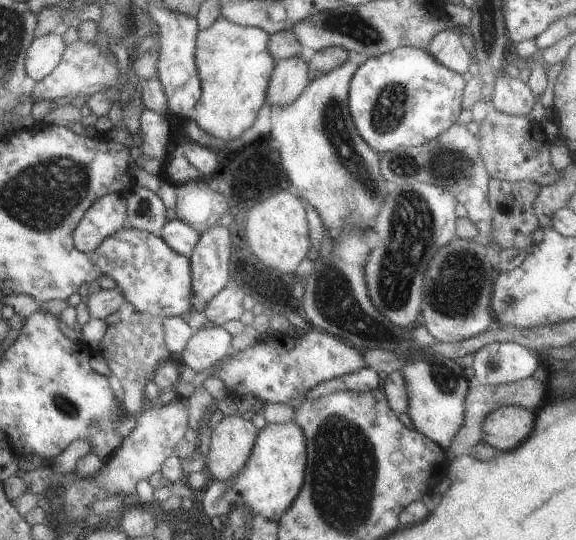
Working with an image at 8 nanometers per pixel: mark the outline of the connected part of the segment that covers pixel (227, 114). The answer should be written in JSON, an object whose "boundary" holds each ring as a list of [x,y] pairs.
{"boundary":[[[219,16],[206,29],[196,34],[195,62],[201,81],[201,96],[191,117],[211,136],[225,141],[239,138],[266,103],[268,84],[276,60],[268,49],[270,34],[257,27],[232,23]]]}

